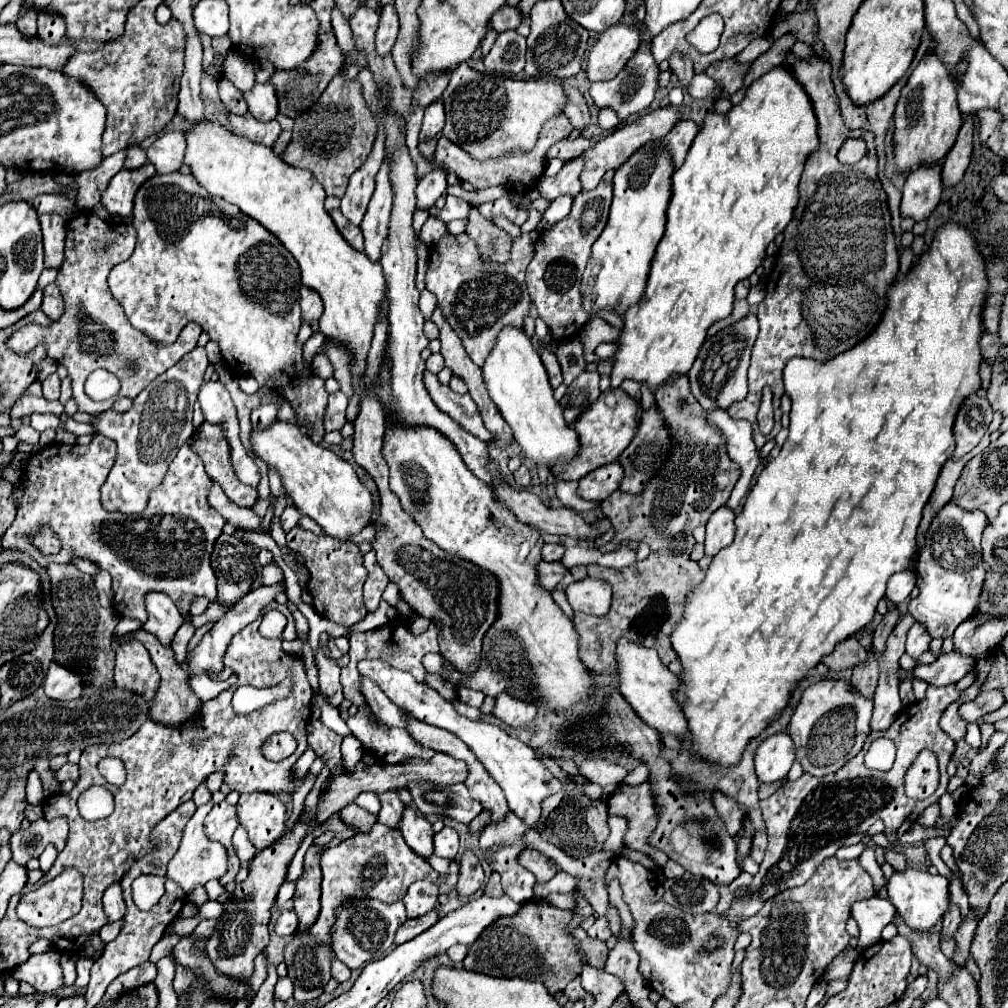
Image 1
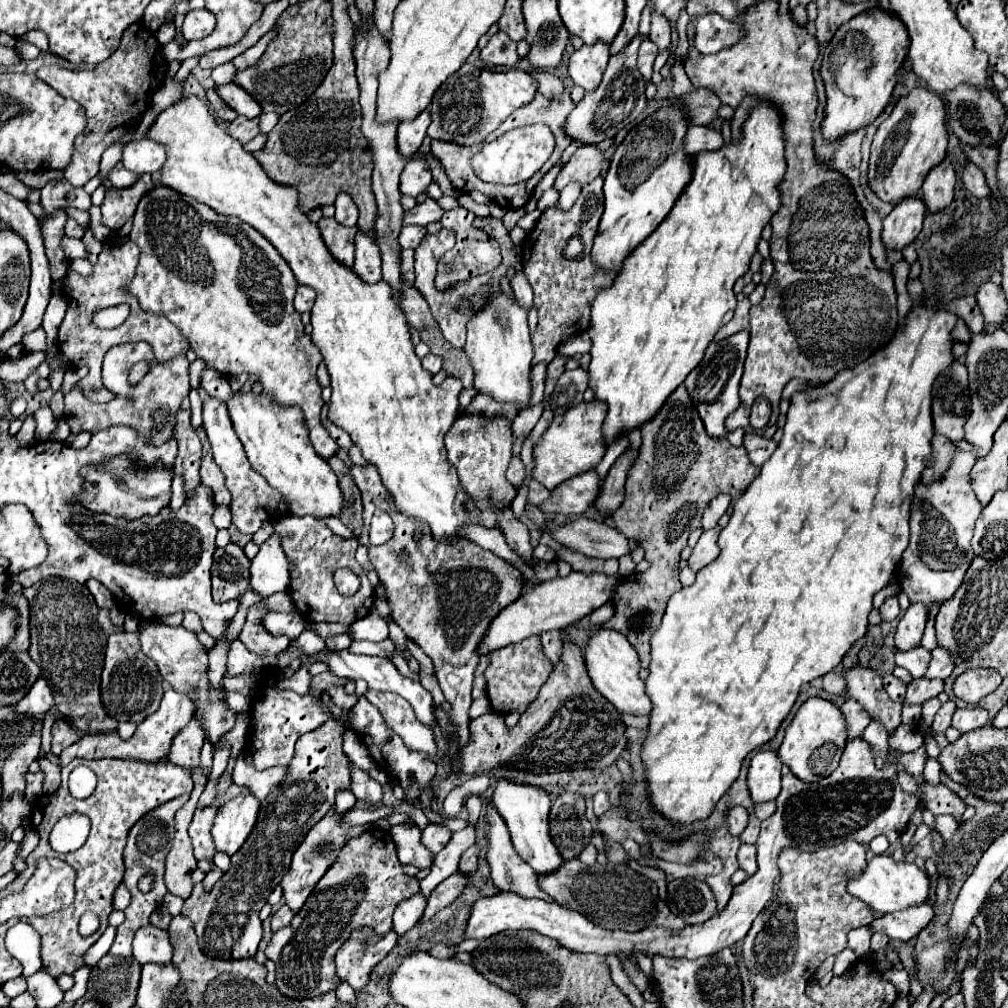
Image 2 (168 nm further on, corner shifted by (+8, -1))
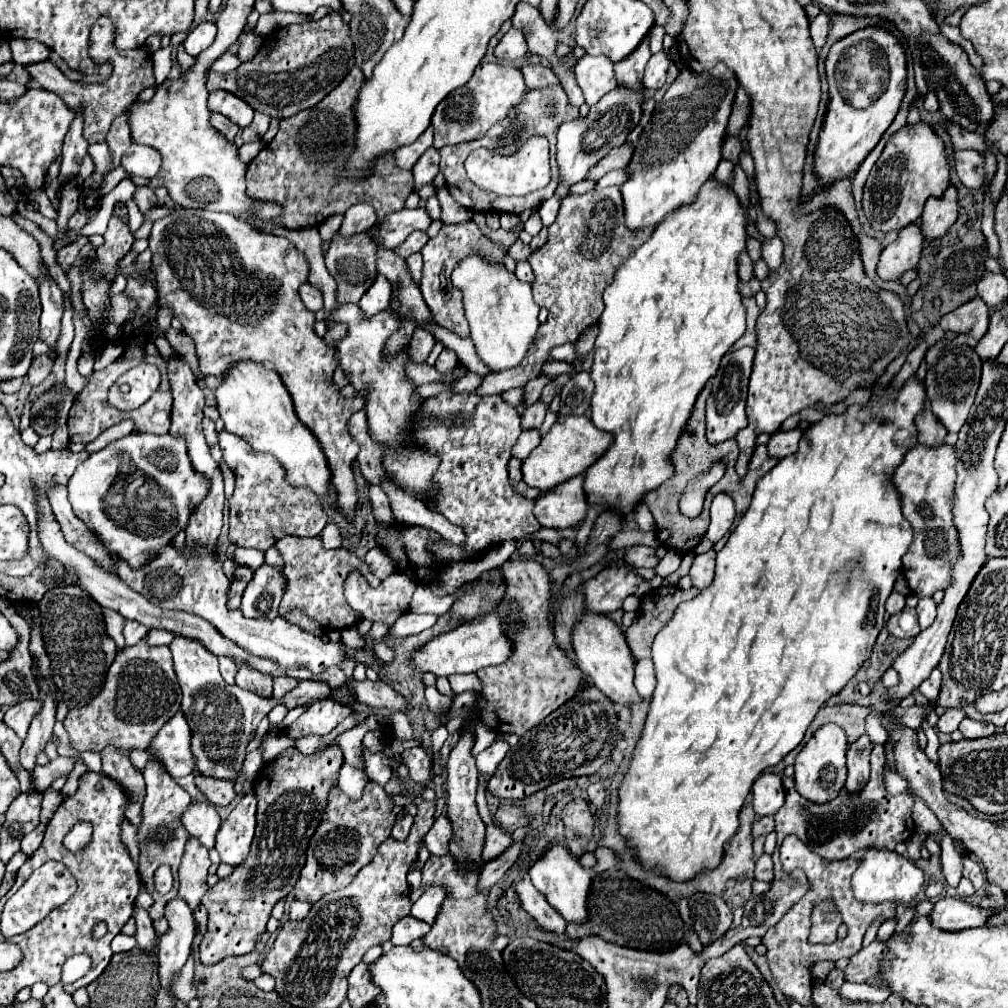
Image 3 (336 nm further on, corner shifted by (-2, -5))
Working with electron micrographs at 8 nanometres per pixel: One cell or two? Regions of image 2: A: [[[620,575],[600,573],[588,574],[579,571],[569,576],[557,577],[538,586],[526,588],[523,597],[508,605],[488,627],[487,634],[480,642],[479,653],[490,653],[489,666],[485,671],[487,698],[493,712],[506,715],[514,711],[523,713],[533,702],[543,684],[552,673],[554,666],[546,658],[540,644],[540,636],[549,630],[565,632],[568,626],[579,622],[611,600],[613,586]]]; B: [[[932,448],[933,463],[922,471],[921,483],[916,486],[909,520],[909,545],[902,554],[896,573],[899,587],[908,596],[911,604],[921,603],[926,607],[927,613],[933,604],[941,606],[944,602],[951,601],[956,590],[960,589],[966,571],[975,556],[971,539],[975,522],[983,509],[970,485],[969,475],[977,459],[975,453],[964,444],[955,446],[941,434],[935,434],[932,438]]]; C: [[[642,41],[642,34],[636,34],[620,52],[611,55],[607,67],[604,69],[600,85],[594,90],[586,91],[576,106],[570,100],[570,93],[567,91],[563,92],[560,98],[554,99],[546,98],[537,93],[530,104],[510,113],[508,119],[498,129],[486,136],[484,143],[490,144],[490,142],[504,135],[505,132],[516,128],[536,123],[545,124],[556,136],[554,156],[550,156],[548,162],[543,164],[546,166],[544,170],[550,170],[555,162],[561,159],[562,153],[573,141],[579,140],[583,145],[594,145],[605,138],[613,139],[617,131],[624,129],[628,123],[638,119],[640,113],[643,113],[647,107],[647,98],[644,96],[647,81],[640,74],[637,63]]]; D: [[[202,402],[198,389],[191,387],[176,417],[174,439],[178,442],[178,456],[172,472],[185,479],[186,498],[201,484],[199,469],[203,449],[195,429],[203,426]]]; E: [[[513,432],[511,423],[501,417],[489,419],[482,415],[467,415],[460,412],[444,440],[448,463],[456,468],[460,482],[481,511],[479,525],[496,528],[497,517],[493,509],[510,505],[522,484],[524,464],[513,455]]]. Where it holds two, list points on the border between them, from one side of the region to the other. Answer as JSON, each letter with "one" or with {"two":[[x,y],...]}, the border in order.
{"A":{"two":[[538,635],[531,635],[517,642],[509,643],[502,648],[494,649],[490,653]]},"B":{"two":[[956,445],[958,450],[940,479],[933,481],[929,485],[921,483]]},"C":{"two":[[575,106],[569,112],[563,124],[564,131],[573,140]]},"D":{"two":[[187,396],[190,405],[189,421],[194,429]]},"E":{"two":[[513,455],[509,460],[504,475],[516,488]]}}

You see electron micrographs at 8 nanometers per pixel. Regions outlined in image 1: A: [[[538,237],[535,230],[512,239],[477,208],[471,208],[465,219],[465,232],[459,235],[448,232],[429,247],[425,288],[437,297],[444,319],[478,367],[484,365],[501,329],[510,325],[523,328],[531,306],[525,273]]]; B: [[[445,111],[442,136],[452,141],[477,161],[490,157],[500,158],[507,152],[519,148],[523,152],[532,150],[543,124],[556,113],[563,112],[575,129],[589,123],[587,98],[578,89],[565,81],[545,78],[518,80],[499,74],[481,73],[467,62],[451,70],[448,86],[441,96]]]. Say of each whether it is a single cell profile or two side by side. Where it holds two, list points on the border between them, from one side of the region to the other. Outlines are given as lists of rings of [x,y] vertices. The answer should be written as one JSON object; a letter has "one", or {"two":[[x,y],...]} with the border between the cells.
{"A":{"two":[[465,231],[484,261],[506,262],[513,239]]},"B":{"two":[[561,81],[560,83],[566,95],[563,111]]}}

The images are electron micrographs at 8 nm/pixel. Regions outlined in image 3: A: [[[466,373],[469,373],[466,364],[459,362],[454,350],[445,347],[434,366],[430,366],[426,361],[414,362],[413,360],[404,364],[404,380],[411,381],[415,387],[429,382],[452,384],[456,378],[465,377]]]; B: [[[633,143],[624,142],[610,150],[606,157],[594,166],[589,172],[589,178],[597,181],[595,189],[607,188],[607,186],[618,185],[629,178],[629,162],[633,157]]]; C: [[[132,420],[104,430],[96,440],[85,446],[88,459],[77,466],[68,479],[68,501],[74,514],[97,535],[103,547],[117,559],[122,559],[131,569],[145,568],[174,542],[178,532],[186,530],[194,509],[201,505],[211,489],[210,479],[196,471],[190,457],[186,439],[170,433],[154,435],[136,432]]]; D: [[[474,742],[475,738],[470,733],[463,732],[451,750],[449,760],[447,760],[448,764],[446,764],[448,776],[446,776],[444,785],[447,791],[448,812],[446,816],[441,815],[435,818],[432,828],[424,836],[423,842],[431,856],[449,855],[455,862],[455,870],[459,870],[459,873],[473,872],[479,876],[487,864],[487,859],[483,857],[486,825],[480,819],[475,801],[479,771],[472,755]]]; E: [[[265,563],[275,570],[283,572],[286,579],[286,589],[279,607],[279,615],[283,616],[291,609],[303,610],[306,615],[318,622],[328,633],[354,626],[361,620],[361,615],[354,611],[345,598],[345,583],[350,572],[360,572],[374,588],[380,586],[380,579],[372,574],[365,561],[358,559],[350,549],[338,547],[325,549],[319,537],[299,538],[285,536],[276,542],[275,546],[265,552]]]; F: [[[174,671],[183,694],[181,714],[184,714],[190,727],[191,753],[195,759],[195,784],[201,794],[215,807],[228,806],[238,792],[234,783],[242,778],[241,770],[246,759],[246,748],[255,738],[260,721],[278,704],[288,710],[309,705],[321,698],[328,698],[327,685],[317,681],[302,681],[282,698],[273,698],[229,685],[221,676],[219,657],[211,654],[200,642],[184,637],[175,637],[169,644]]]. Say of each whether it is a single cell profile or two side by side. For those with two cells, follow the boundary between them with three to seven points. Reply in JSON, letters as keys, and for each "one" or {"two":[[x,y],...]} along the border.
{"A":{"two":[[459,363],[451,369],[444,371],[439,370],[435,364]]},"B":{"two":[[628,167],[608,171],[597,181]]},"C":{"two":[[134,431],[114,439],[107,445],[89,454]]},"D":{"two":[[446,816],[450,825],[450,839],[446,847],[447,854]]},"E":{"two":[[275,546],[282,558],[283,572]]},"F":{"two":[[197,775],[201,774],[222,780],[230,780],[233,783]]}}

